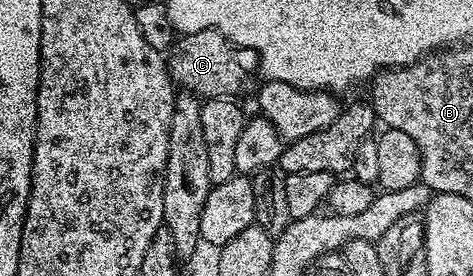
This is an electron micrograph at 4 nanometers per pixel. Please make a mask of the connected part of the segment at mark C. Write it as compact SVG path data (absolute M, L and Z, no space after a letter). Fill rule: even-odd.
M199 29L193 33L185 33L177 36L167 54L168 75L181 90L195 93L201 99L235 98L236 92L244 85L244 69L232 52L234 49L228 38L216 29Z

